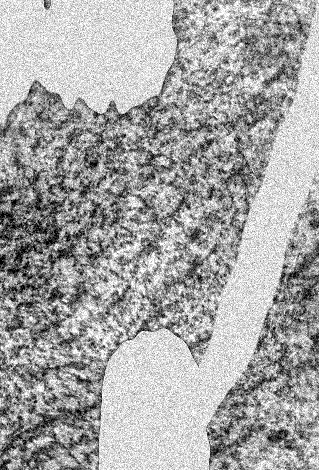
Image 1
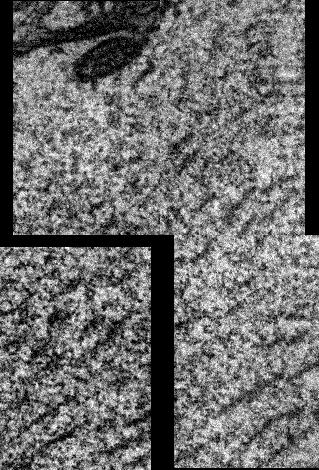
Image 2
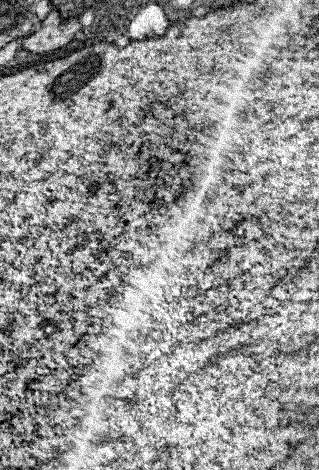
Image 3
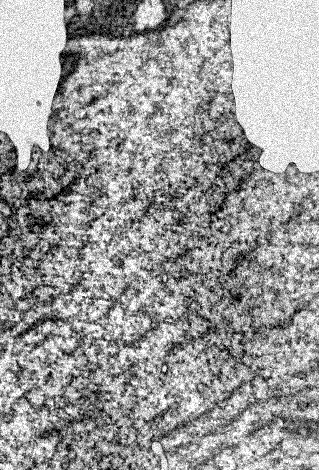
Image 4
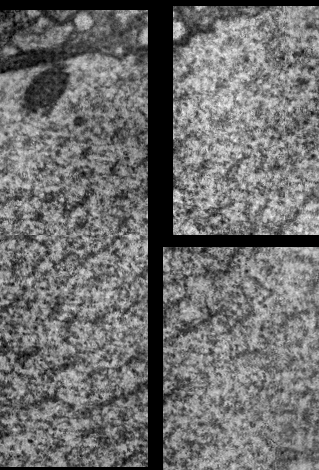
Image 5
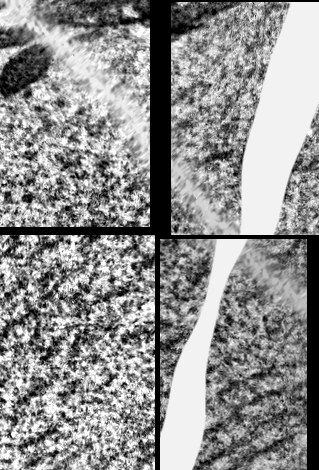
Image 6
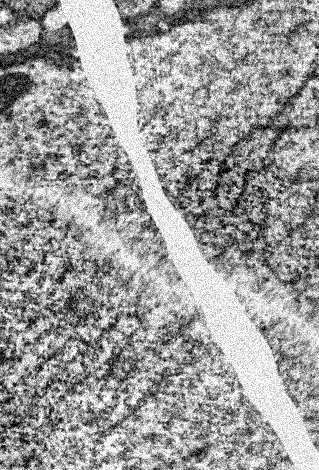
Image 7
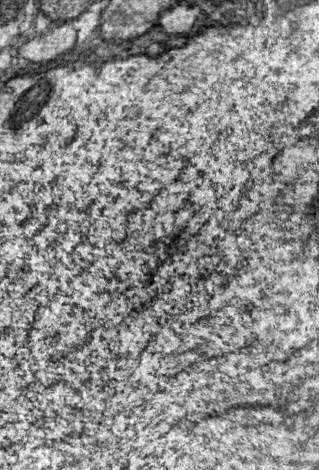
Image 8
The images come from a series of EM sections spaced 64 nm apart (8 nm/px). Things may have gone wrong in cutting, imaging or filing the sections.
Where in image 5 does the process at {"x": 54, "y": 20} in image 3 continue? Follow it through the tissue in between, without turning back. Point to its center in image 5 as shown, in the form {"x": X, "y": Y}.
{"x": 46, "y": 35}

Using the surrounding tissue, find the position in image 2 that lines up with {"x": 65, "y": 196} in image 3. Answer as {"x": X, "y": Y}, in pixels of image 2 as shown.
{"x": 80, "y": 188}

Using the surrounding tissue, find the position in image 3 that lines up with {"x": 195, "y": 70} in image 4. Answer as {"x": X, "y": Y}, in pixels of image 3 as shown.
{"x": 199, "y": 85}

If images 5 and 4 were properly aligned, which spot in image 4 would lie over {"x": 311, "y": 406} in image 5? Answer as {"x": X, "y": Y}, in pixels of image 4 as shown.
{"x": 318, "y": 397}

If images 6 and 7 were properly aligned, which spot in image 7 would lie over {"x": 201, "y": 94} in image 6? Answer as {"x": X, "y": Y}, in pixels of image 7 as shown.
{"x": 199, "y": 87}

